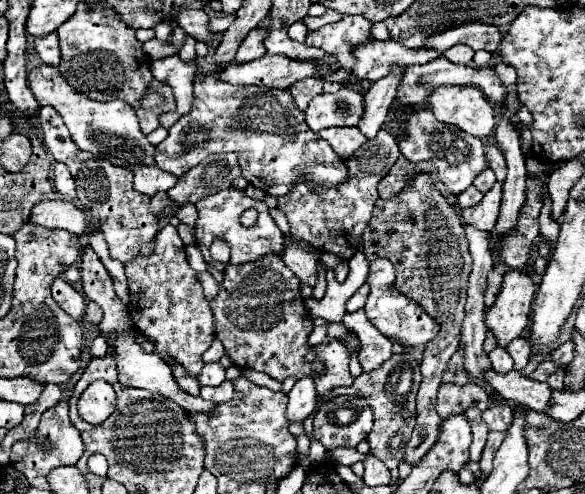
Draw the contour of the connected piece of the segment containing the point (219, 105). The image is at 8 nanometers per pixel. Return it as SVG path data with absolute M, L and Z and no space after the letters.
M197 74L195 76L195 98L193 104L199 104L199 108L191 108L189 114L181 116L179 122L169 128L169 136L155 148L155 164L173 176L183 176L193 166L197 166L205 156L215 152L239 152L239 166L243 170L243 178L249 180L255 188L261 188L263 192L271 196L283 196L287 194L295 180L299 178L315 178L317 182L307 182L309 186L335 186L339 182L321 182L321 178L329 172L337 172L337 160L335 162L315 162L309 156L309 140L311 140L311 128L305 124L303 112L295 106L293 96L287 90L267 88L267 86L231 86L227 82L217 80L213 74Z

